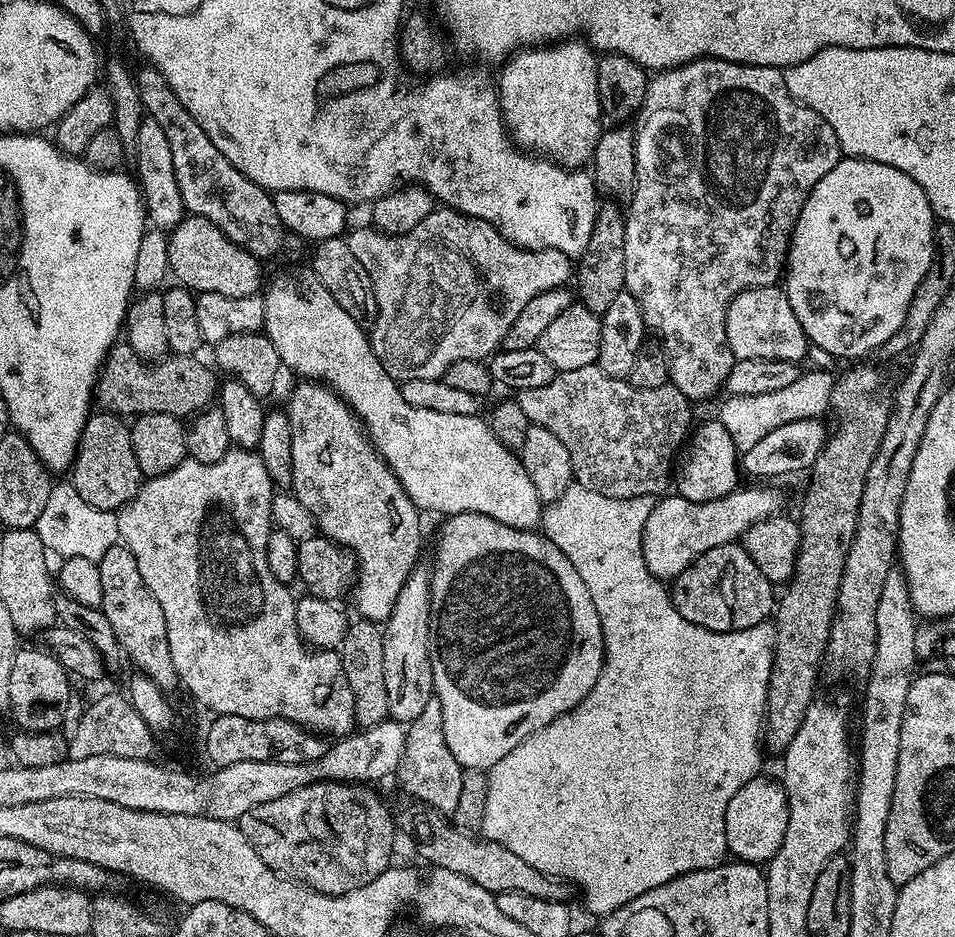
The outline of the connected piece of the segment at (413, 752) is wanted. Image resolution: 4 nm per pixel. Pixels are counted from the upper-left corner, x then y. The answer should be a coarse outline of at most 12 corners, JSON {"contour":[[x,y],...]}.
{"contour":[[442,706],[406,729],[401,786],[451,817],[465,769],[446,746]]}

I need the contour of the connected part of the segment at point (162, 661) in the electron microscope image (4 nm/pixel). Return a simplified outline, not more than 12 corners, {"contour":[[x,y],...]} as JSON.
{"contour":[[123,543],[98,557],[100,608],[141,676],[171,690],[166,617]]}

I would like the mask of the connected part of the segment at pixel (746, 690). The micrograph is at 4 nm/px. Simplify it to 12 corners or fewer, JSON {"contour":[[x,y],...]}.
{"contour":[[653,497],[542,532],[604,665],[487,769],[482,835],[596,918],[725,863],[776,625],[686,622]]}

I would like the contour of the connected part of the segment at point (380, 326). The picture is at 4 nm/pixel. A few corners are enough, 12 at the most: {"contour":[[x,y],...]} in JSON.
{"contour":[[437,207],[354,228],[398,382],[487,361],[573,261]]}

